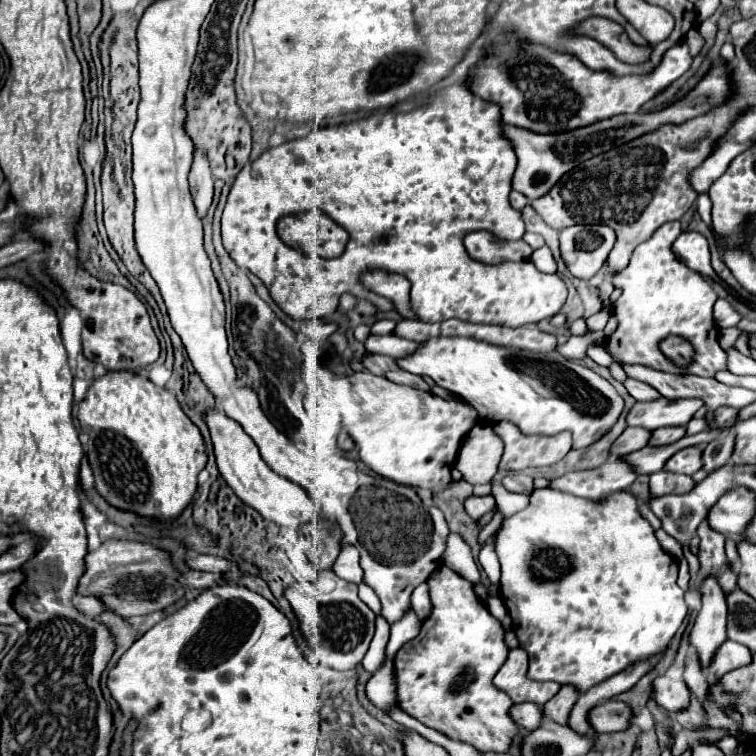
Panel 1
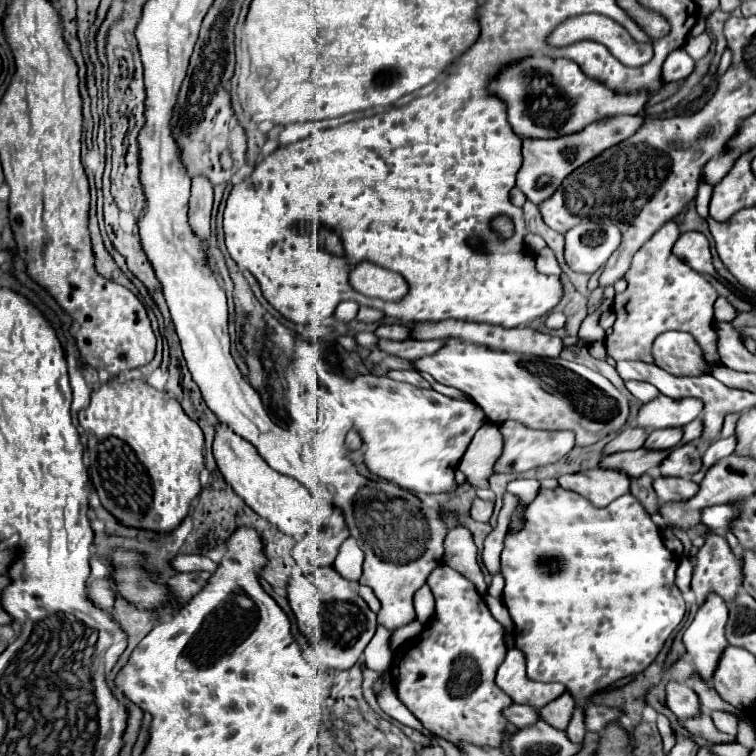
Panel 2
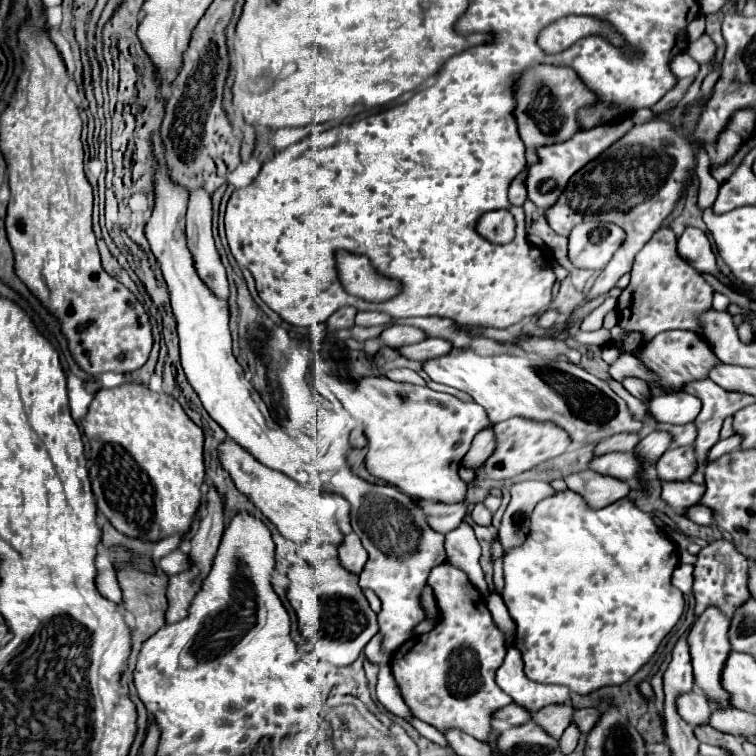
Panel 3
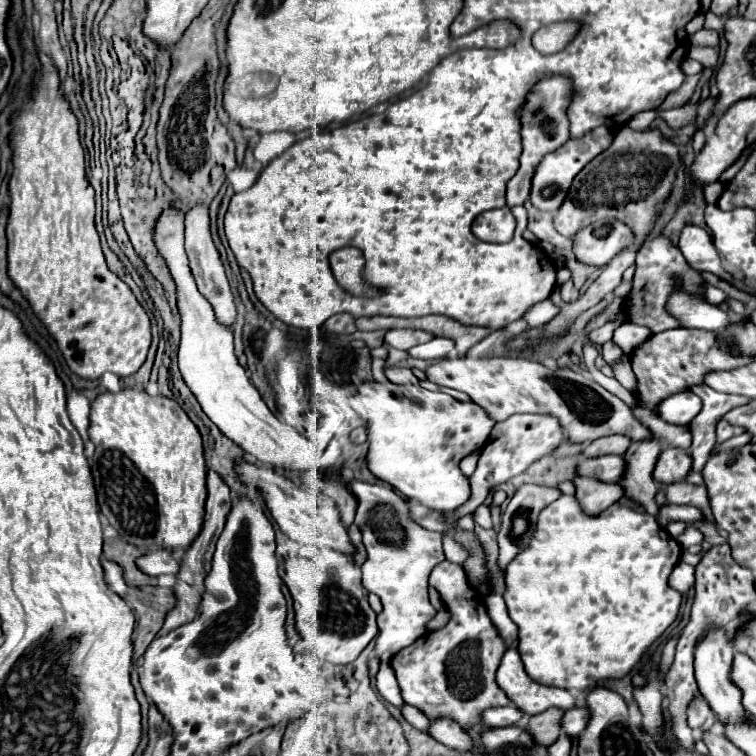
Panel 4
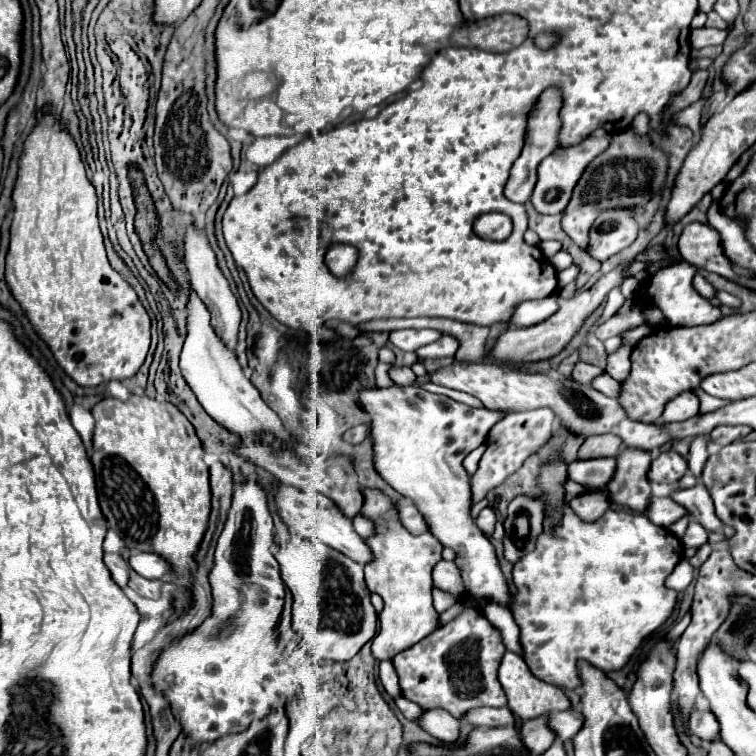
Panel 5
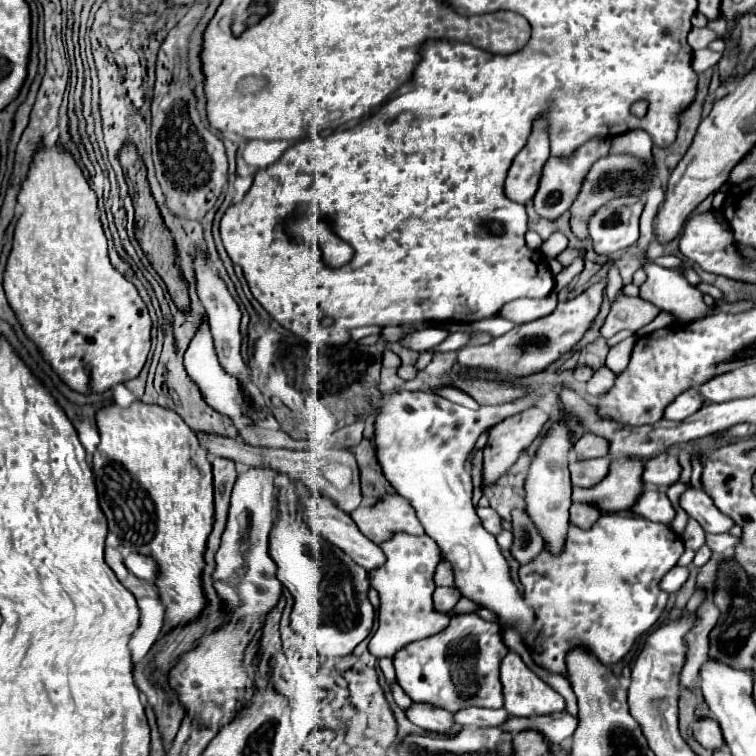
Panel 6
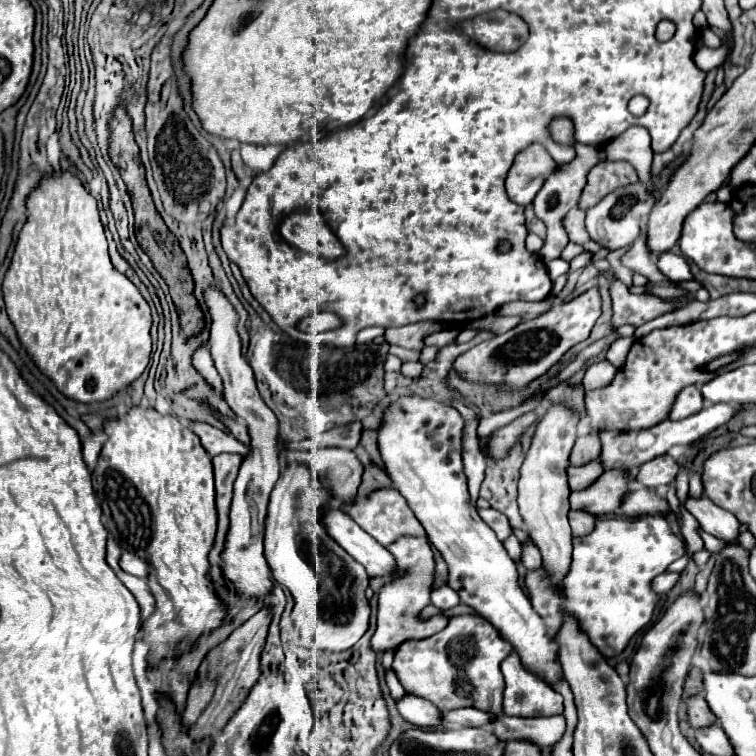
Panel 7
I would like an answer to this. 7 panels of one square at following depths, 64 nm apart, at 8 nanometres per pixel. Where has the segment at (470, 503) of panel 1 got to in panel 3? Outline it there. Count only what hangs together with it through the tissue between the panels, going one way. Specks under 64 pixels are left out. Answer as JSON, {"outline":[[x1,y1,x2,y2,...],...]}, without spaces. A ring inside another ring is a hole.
{"outline":[[476,504,474,510,470,512,470,516,472,516,472,520,474,520,476,524,480,524,480,526,490,526,492,514,488,512,488,508,486,508,484,504]]}

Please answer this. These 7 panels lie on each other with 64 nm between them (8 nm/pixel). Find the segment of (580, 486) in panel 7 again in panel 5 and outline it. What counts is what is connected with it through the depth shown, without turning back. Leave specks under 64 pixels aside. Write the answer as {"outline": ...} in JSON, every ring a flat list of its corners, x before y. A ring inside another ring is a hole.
{"outline":[[594,458,594,460,574,460,568,464,568,478,590,488,604,486,614,474,616,458]]}

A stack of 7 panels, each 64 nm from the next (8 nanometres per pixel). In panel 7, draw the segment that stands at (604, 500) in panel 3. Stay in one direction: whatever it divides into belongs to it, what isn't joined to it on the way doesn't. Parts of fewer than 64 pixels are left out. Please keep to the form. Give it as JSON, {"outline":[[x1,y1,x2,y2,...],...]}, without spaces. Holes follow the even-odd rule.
{"outline":[[570,512,570,526,572,526,572,536,580,538,586,536,594,530,594,522,596,518,592,514,586,512]]}

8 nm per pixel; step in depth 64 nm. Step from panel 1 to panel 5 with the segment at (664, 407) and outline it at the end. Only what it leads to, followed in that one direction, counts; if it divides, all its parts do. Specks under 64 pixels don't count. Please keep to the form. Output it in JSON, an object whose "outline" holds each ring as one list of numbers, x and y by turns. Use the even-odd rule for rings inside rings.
{"outline":[[682,392,680,396,672,398,662,414,662,422,682,422,698,414,700,400,696,398,694,392]]}

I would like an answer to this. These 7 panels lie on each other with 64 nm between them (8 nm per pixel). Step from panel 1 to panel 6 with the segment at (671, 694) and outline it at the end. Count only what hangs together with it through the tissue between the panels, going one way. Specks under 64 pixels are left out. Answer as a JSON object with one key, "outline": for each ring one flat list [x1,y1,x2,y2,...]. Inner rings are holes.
{"outline":[[700,718,700,720,696,720,694,726,692,726,692,730,694,730,694,738,696,738,704,748,708,748,708,750,712,750,712,752,722,750,722,748,726,746,718,722,712,720,712,718]]}

